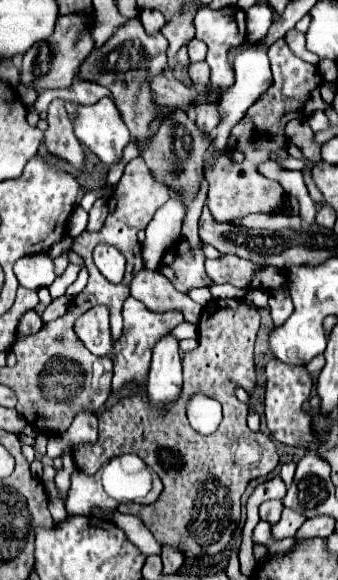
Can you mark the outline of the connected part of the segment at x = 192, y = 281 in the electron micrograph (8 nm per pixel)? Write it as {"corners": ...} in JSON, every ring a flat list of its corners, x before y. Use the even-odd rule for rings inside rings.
{"corners":[[180,236,164,254,158,272,170,276,172,286,182,286,182,294,188,294,192,288,210,288,214,284,204,270,204,260,202,242,192,248,188,240]]}

